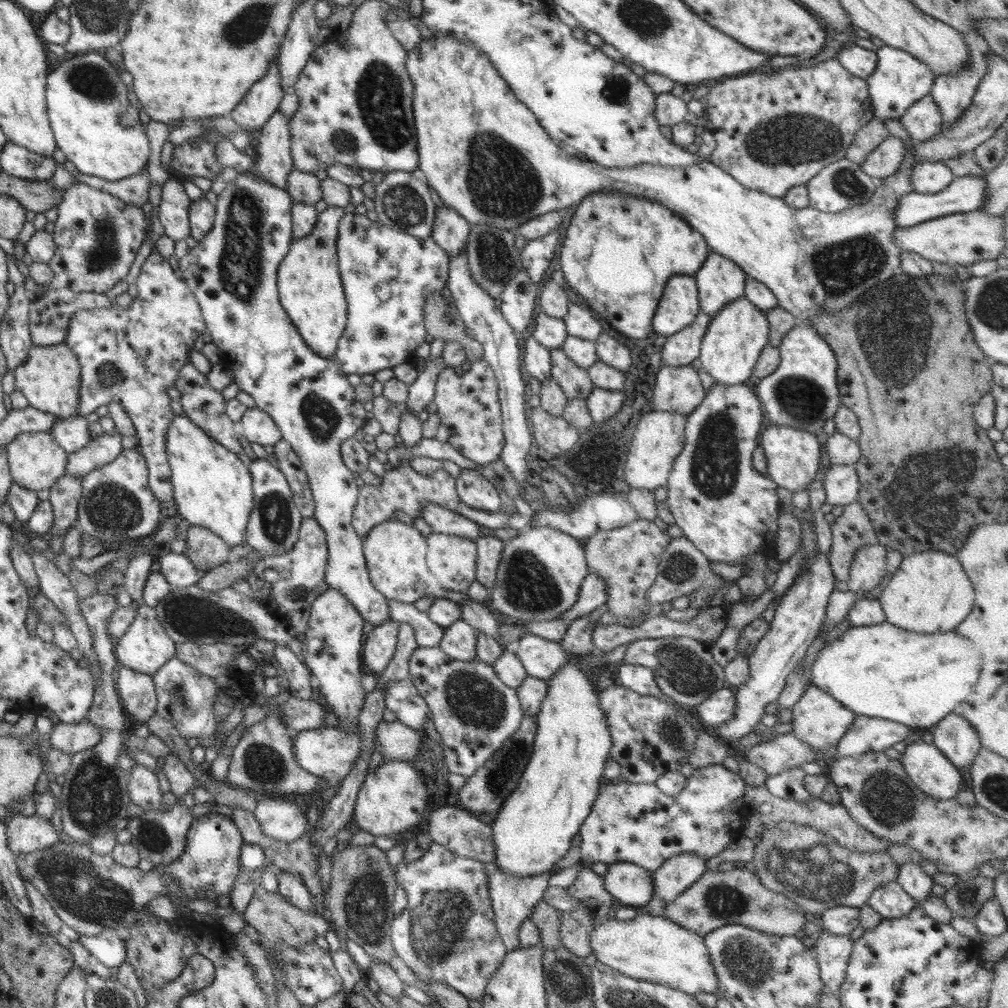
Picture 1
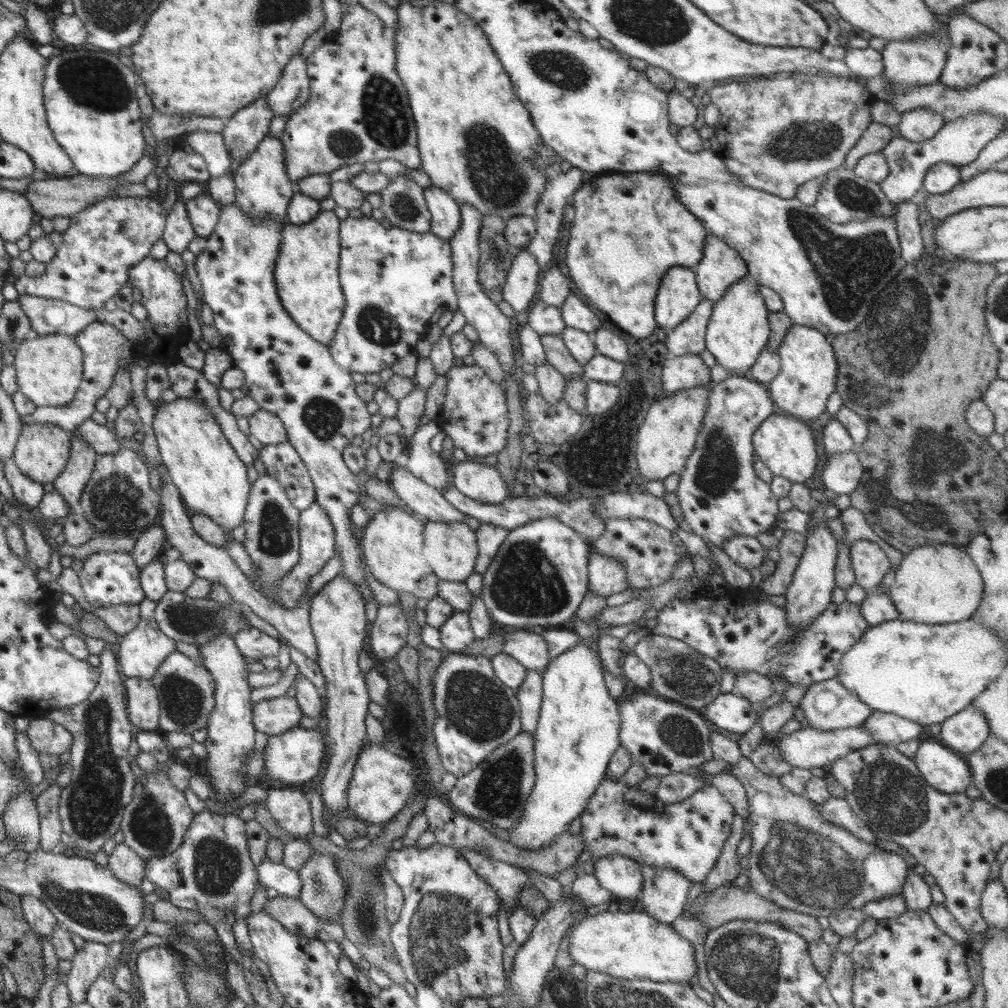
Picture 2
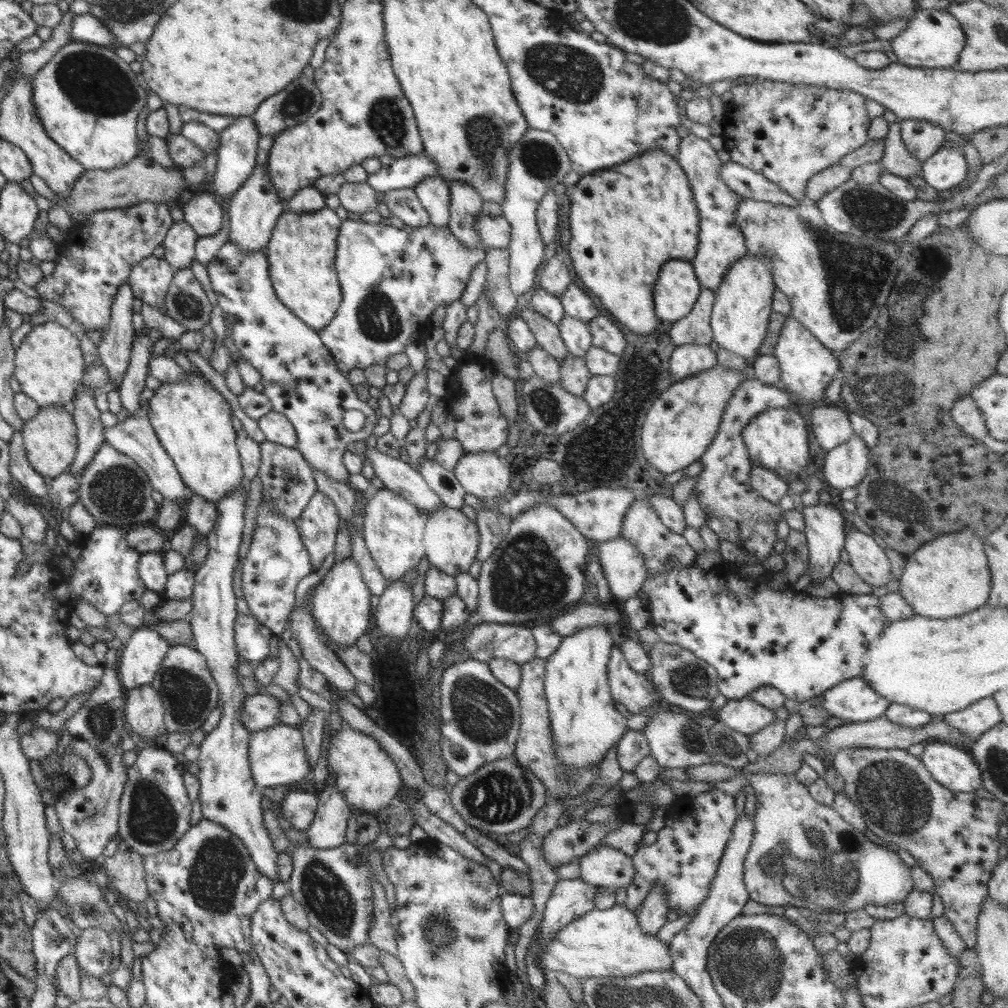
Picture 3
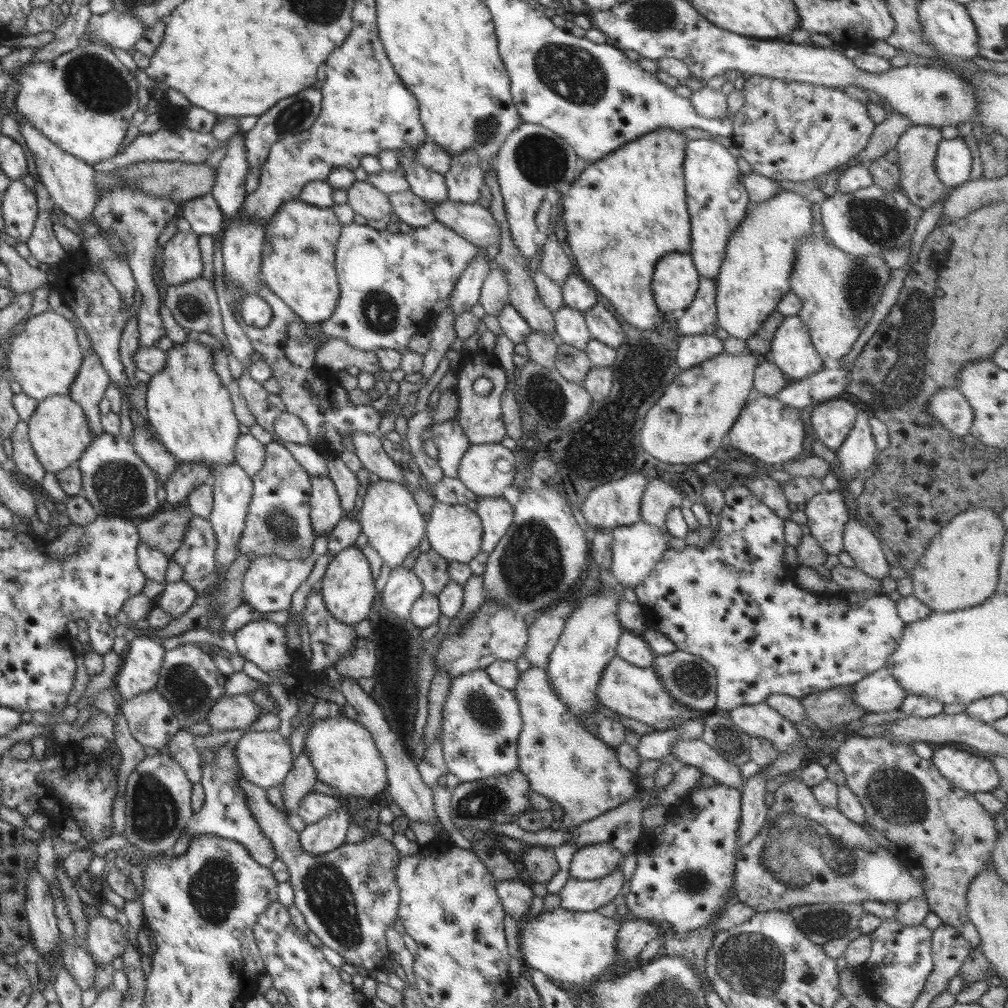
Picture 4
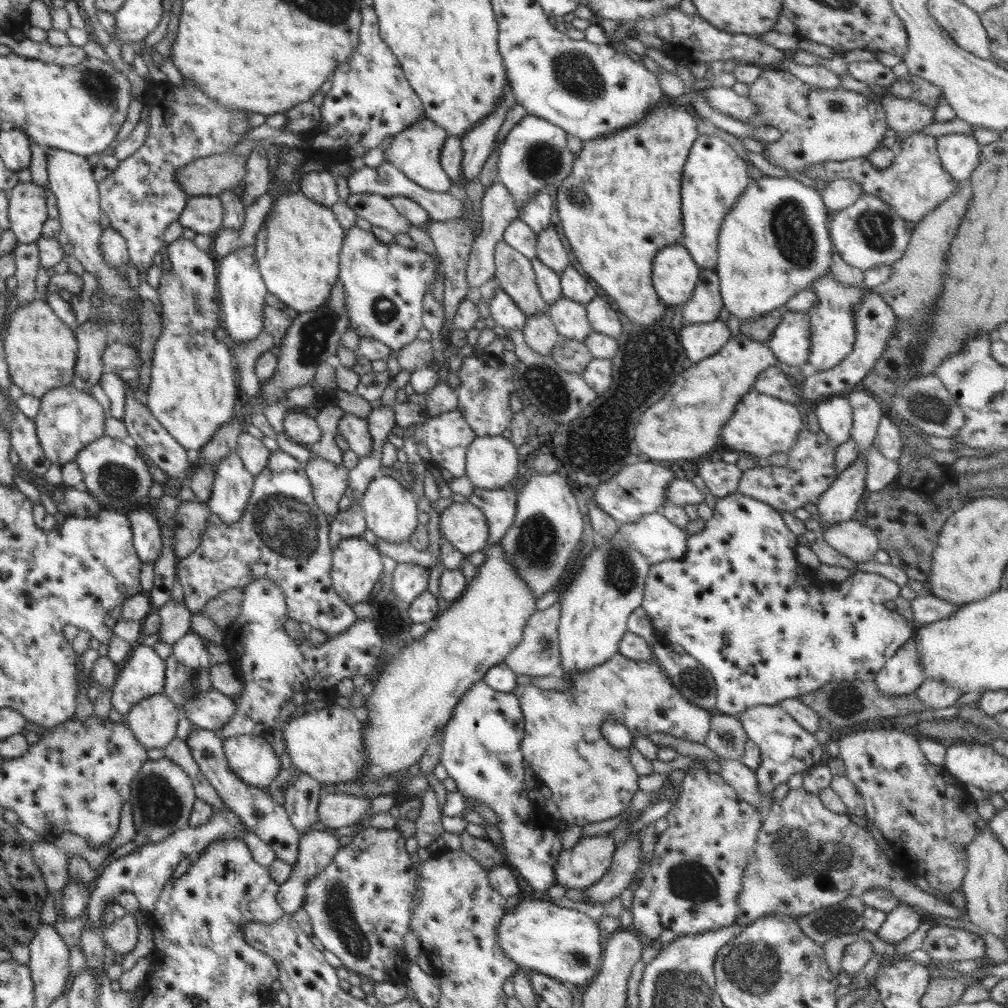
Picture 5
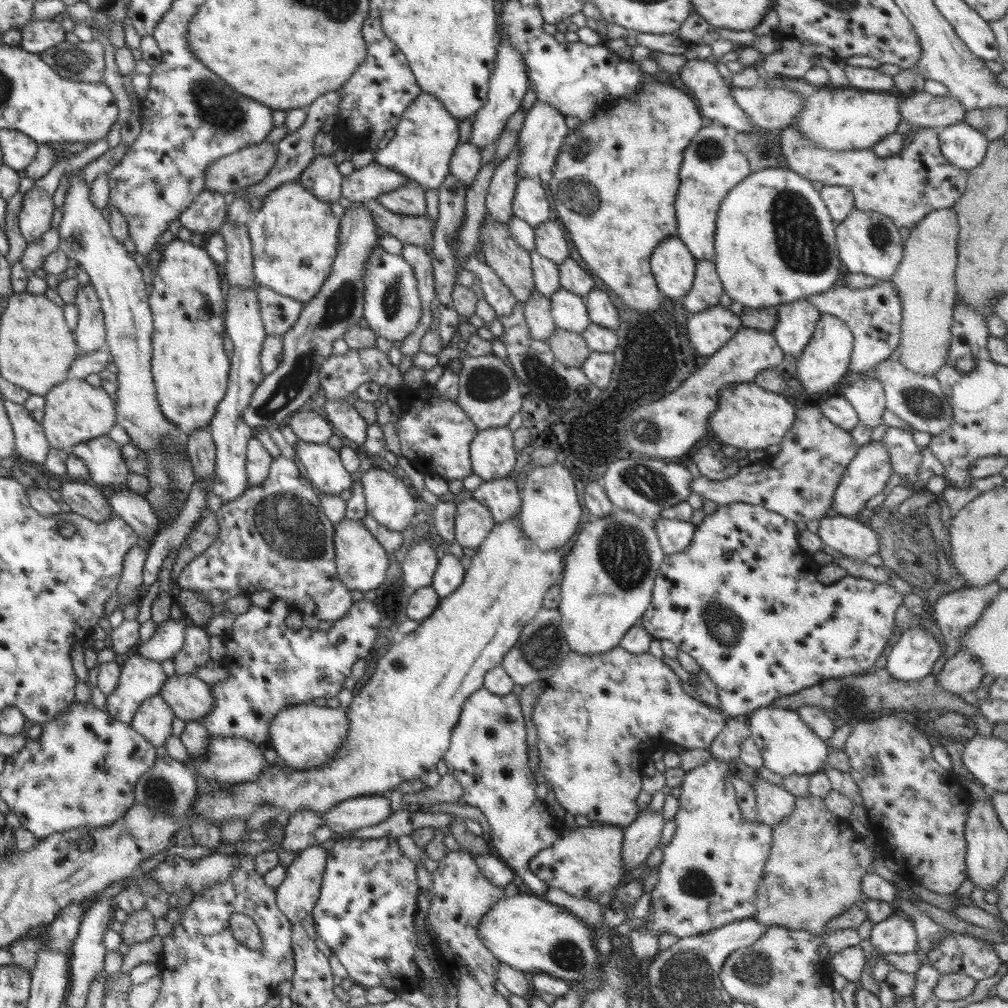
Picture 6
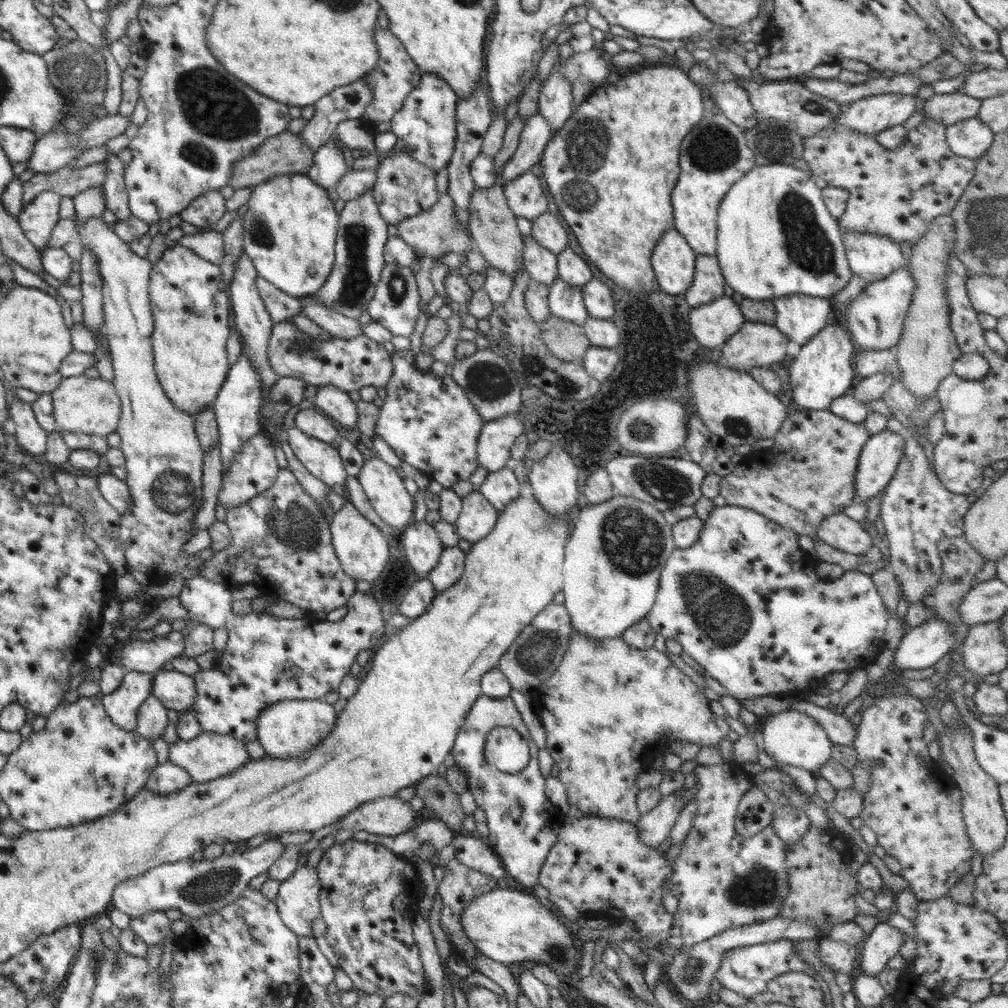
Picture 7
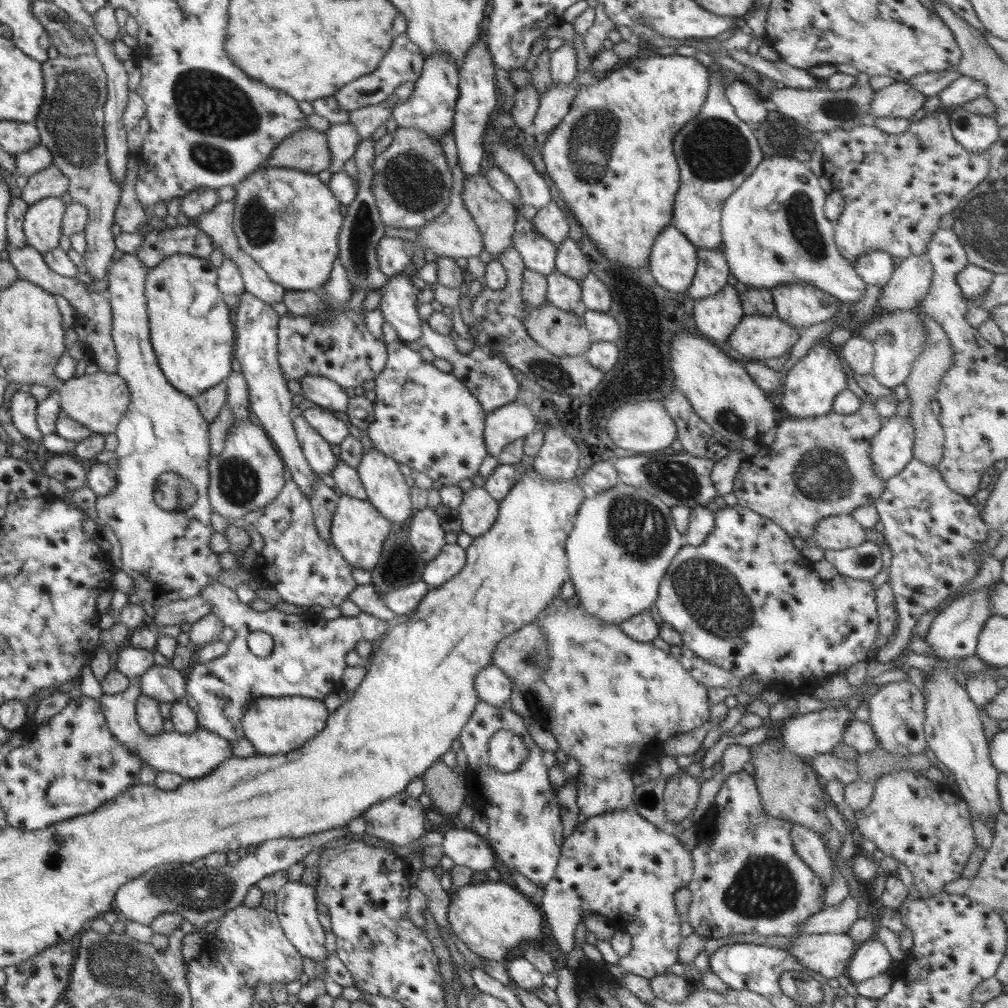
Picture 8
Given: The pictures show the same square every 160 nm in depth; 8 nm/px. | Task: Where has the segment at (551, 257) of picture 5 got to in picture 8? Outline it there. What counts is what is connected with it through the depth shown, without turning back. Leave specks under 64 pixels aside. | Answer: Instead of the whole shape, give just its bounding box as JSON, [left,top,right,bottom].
[531,200,568,247]

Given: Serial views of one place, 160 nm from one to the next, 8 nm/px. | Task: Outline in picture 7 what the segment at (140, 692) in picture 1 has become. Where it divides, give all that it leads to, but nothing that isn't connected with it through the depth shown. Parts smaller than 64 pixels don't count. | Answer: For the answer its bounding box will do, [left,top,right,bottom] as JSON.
[136,695,168,742]

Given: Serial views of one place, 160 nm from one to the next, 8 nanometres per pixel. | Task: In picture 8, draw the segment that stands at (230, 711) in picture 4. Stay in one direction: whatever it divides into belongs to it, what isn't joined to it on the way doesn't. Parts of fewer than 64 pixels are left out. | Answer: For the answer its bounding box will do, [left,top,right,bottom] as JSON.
[139,664,187,702]

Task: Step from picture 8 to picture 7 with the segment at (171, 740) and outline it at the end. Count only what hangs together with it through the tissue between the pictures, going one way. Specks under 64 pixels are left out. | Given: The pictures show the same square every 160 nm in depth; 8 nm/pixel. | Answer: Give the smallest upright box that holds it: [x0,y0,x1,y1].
[101,670,252,783]

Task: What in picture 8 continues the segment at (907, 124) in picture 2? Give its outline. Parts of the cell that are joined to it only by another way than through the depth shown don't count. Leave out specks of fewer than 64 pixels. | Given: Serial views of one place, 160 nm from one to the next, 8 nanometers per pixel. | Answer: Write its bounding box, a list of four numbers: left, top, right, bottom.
[815,111,991,266]

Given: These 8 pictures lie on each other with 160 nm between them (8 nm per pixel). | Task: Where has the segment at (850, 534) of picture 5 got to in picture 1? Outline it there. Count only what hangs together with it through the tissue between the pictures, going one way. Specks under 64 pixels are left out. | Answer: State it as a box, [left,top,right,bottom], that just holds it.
[846,542,887,597]

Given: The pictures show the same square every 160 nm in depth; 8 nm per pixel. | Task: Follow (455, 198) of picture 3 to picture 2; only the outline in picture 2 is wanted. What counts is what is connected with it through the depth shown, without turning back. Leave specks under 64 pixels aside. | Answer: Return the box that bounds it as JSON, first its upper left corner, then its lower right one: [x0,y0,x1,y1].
[449,203,516,374]

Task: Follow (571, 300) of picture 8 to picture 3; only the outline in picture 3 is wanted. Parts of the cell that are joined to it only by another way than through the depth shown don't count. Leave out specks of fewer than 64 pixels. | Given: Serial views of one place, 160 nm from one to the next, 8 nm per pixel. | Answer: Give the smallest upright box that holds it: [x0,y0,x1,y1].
[557,316,593,359]

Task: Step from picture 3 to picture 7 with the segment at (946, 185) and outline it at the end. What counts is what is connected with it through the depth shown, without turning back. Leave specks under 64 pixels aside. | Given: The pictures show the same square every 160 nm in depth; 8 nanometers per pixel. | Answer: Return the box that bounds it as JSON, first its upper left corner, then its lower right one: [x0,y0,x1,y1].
[946,117,994,159]

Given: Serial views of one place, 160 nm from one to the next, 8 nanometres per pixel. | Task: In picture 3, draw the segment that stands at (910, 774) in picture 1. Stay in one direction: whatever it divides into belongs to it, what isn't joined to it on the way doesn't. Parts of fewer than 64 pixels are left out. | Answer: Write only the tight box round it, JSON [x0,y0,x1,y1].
[920,743,982,793]

